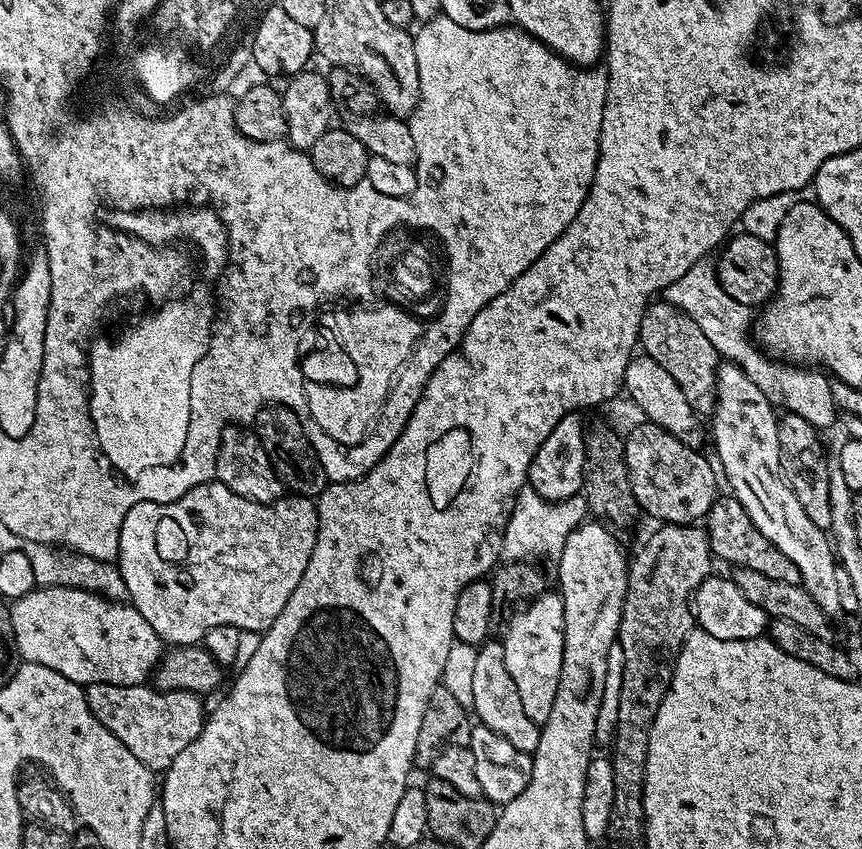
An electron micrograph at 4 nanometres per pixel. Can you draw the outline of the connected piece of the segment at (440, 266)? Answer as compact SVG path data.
M396 220L396 224L388 224L376 244L372 244L372 252L368 252L368 272L364 279L364 291L377 297L375 306L394 306L403 308L417 320L426 324L436 324L438 314L448 312L448 300L452 292L452 248L448 248L448 240L444 240L444 232L440 228L432 228L432 224L419 224L417 220Z

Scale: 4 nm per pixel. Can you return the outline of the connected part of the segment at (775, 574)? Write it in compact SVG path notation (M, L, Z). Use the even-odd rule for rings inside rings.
M717 495L706 517L706 531L708 549L717 561L725 560L736 568L758 570L758 574L766 574L766 578L778 578L791 584L800 583L798 566L794 566L794 562L790 562L790 558L786 558L786 554L782 554L782 550L778 550L778 546L774 546L774 542L770 542L762 530L758 530L758 526L754 526L750 514L746 514L742 502L738 502L736 496Z

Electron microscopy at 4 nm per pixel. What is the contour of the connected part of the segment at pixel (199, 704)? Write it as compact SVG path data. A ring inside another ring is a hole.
M94 682L84 688L86 706L90 706L90 714L110 730L154 774L168 771L170 762L202 734L206 719L206 707L199 695L186 690L170 690L165 692L147 683L118 686L106 682Z

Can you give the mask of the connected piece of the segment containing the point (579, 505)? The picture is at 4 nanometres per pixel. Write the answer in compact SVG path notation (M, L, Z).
M525 486L518 494L514 510L508 519L502 542L502 556L505 561L523 560L540 562L543 556L559 557L568 535L585 523L589 515L588 503L582 494L565 500L547 500L542 498L531 486Z

